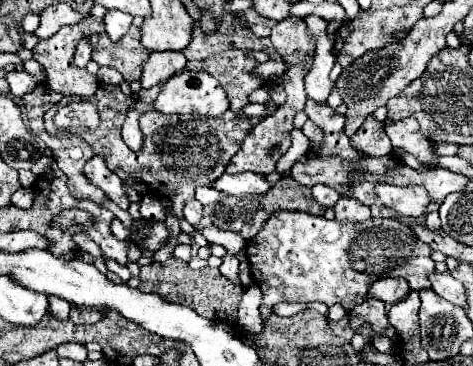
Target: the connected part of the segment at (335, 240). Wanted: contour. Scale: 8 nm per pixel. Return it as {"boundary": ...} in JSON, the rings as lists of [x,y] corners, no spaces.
{"boundary":[[[273,212],[263,228],[257,232],[255,240],[247,242],[247,260],[251,264],[253,282],[259,284],[263,292],[261,316],[273,314],[277,302],[323,302],[327,306],[343,306],[351,312],[367,294],[371,282],[387,276],[403,276],[411,290],[429,288],[427,274],[435,270],[435,262],[429,256],[427,244],[423,244],[409,226],[391,218],[369,218],[365,222],[337,222],[323,216],[313,216],[305,212]]]}

